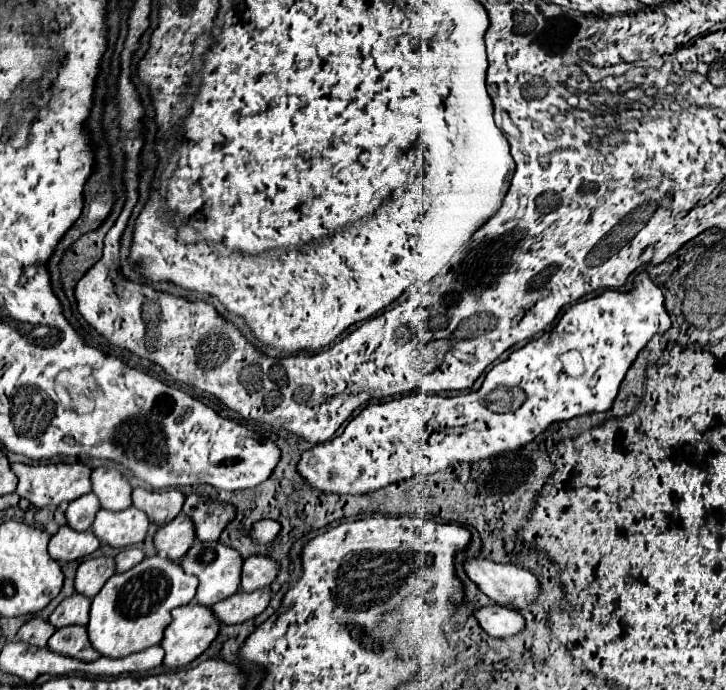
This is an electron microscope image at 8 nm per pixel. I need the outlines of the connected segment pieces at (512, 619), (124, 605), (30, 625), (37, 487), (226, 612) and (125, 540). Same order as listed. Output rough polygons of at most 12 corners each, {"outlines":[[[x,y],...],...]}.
{"outlines":[[[482,607],[480,627],[496,639],[526,629],[526,619],[508,607]],[[154,555],[92,599],[88,639],[120,659],[162,639],[196,577]],[[30,619],[16,641],[46,647],[56,629],[42,619]],[[14,463],[16,493],[36,509],[92,491],[82,463]],[[270,589],[234,593],[212,613],[224,625],[258,617],[270,603]],[[136,507],[100,509],[92,533],[110,547],[146,537],[148,517]]]}

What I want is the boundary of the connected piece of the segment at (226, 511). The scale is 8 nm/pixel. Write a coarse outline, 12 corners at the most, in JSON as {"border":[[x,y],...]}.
{"border":[[188,495],[182,513],[198,541],[216,541],[234,507]]}

